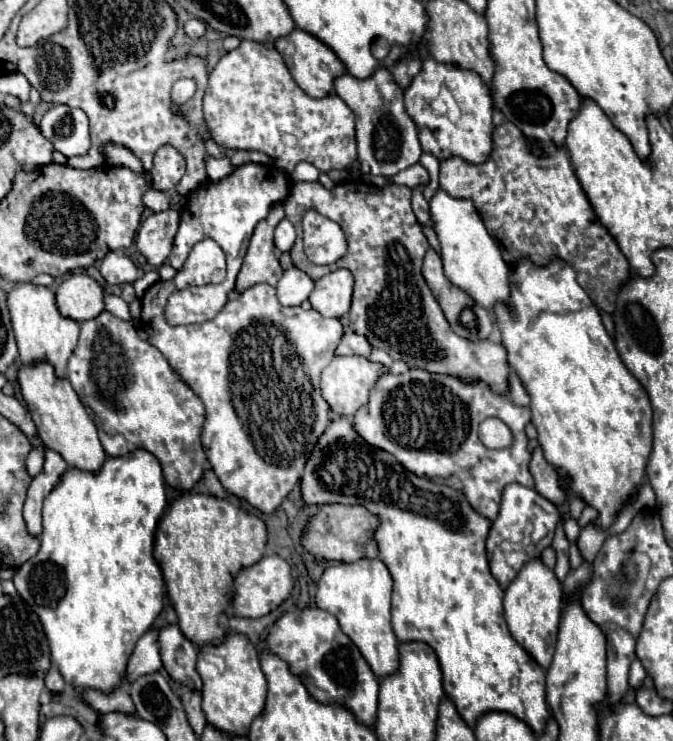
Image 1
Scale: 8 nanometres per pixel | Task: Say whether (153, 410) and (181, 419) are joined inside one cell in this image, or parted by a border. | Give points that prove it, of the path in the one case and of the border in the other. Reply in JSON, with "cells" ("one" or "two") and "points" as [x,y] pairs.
{"cells":"one","points":[[163,406]]}

